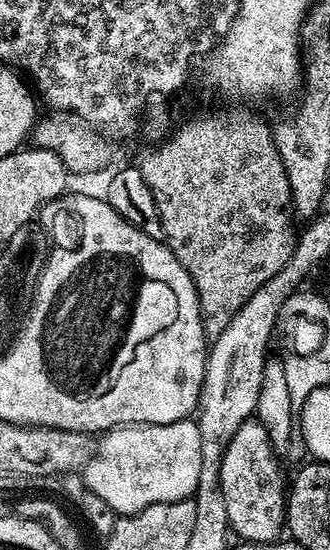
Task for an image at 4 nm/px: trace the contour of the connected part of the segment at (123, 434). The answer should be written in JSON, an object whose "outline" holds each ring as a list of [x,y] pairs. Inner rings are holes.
{"outline":[[[186,419],[166,425],[119,425],[116,429],[104,430],[99,440],[95,452],[83,466],[84,488],[103,499],[117,515],[141,512],[152,504],[181,501],[196,494],[201,466],[201,440],[196,420]]]}

